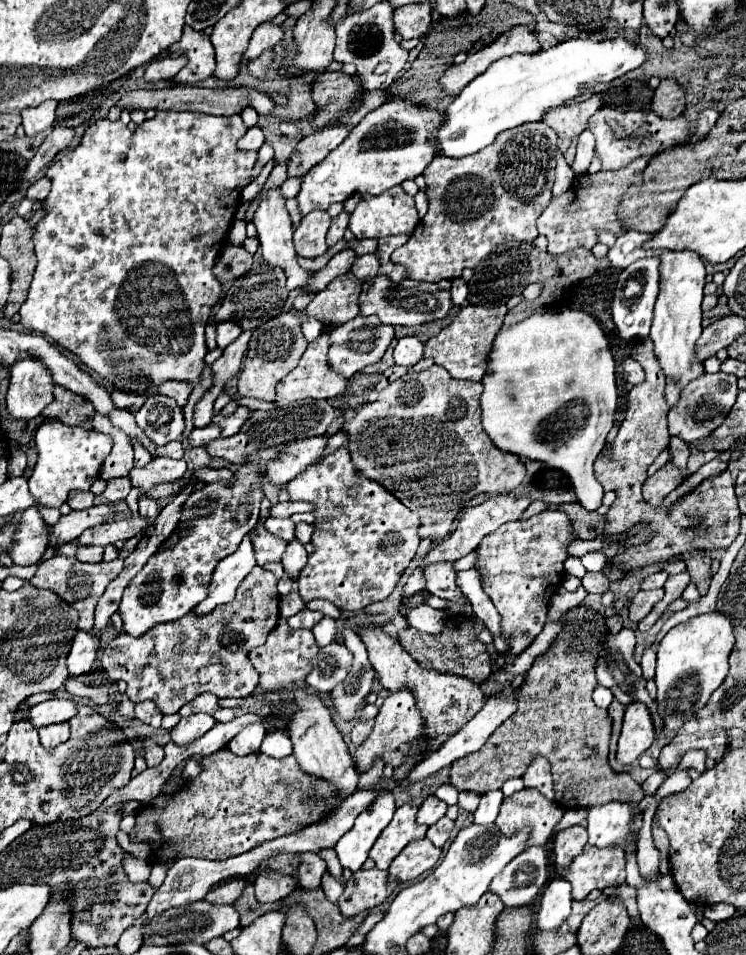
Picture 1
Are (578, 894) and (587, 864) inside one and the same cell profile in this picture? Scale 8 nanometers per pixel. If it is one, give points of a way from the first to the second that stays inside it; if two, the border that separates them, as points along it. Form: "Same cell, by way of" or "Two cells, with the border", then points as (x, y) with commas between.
Same cell, by way of (585, 877)

